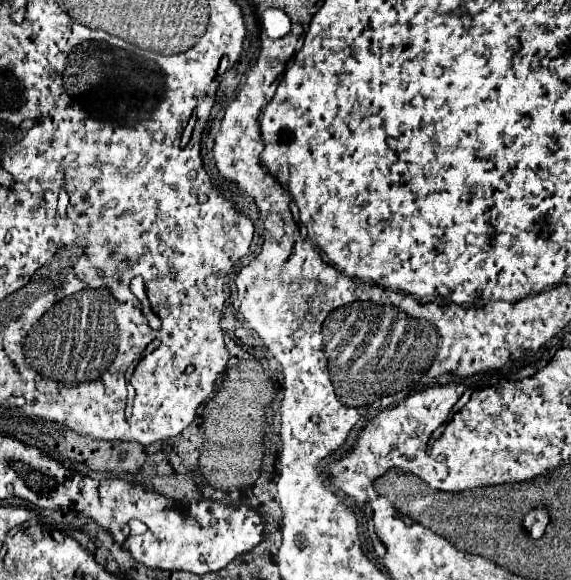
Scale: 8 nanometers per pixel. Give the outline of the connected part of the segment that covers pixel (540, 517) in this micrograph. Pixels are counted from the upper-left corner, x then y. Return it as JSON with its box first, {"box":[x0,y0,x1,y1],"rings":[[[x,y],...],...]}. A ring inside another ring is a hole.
{"box":[522,509,550,539],"rings":[[[532,509],[524,521],[522,521],[522,527],[524,531],[532,537],[532,539],[540,539],[546,531],[546,525],[550,523],[550,517],[548,517],[548,511],[544,509]]]}

